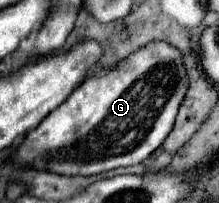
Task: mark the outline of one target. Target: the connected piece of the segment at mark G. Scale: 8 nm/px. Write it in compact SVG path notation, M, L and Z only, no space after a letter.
M152 42L130 54L114 68L106 68L80 84L64 104L48 114L38 128L28 132L16 150L16 162L40 170L54 170L62 176L94 176L120 166L138 164L146 160L170 134L186 88L188 78L182 54L178 54L174 46L166 46L166 42Z

